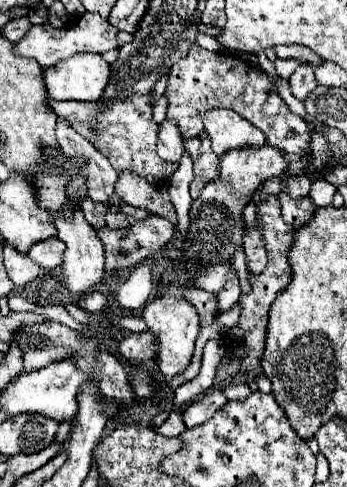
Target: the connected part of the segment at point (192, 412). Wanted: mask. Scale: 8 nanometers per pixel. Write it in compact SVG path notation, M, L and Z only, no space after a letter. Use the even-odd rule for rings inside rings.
M211 388L207 390L199 400L195 400L185 412L183 412L183 418L185 418L185 424L187 428L195 428L195 426L201 426L203 422L207 422L209 418L213 418L213 414L217 410L221 410L221 406L227 404L227 398L223 394L221 388Z

